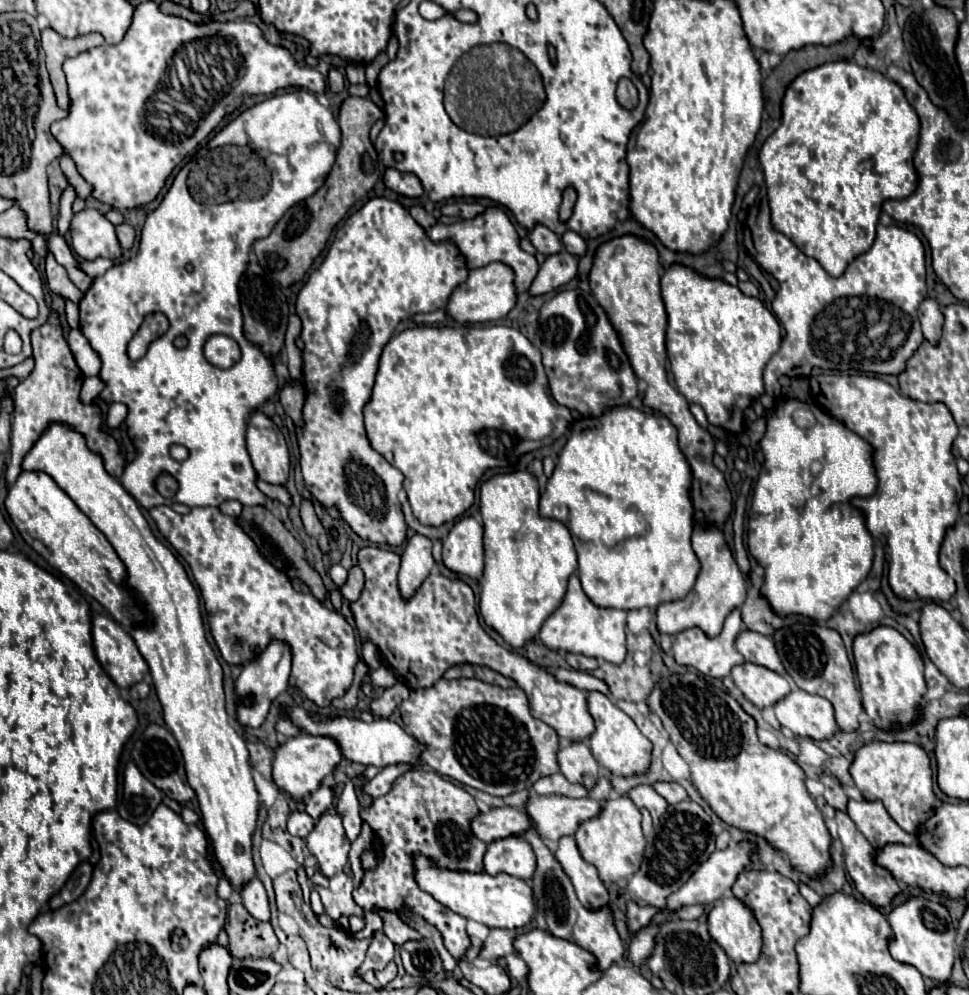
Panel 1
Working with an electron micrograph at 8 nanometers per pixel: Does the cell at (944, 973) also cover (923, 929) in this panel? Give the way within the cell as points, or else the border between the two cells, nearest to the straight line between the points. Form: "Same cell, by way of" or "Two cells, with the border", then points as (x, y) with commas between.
Same cell, by way of (932, 951)

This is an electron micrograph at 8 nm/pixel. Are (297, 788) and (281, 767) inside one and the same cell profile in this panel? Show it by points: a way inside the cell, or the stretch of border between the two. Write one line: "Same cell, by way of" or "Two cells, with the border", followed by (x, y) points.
Same cell, by way of (287, 777)

